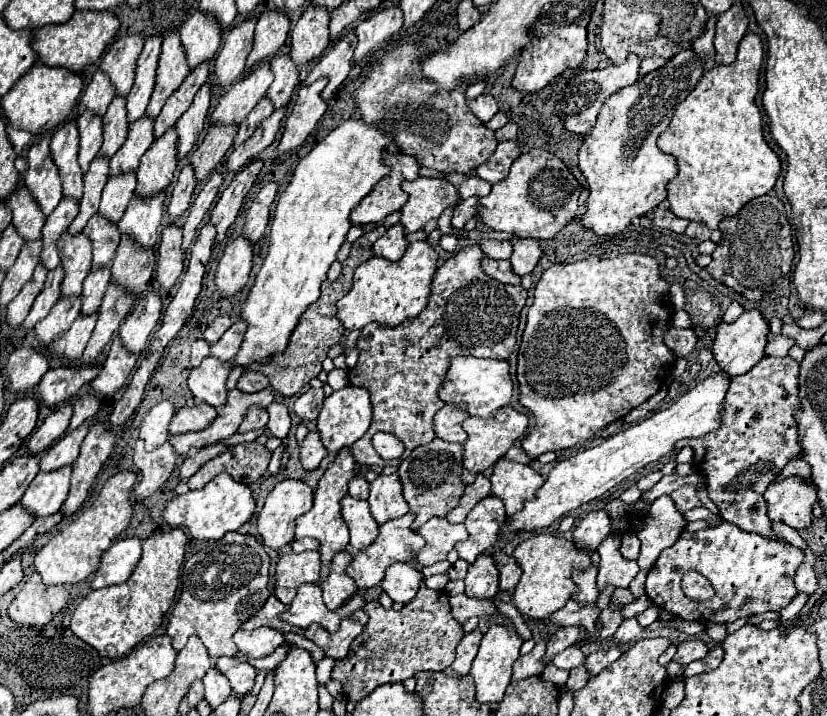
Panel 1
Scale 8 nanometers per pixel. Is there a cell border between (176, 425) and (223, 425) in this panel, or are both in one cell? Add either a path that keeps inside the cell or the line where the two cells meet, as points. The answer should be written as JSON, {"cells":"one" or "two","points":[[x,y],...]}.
{"cells":"two","points":[[170,435],[193,434],[194,432],[204,431],[217,418],[218,410]]}

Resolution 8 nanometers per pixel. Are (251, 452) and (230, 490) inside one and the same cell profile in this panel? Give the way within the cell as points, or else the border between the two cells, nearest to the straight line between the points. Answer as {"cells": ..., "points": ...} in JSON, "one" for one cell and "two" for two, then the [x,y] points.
{"cells":"two","points":[[190,490],[203,489],[205,485],[209,484],[209,481],[212,481],[217,475],[224,472],[227,472],[235,481],[253,487]]}

